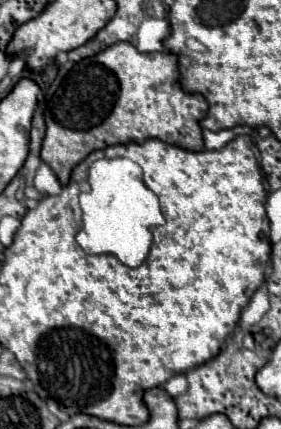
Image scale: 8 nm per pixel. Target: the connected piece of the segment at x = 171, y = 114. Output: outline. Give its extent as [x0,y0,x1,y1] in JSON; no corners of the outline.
[42,43,208,185]

